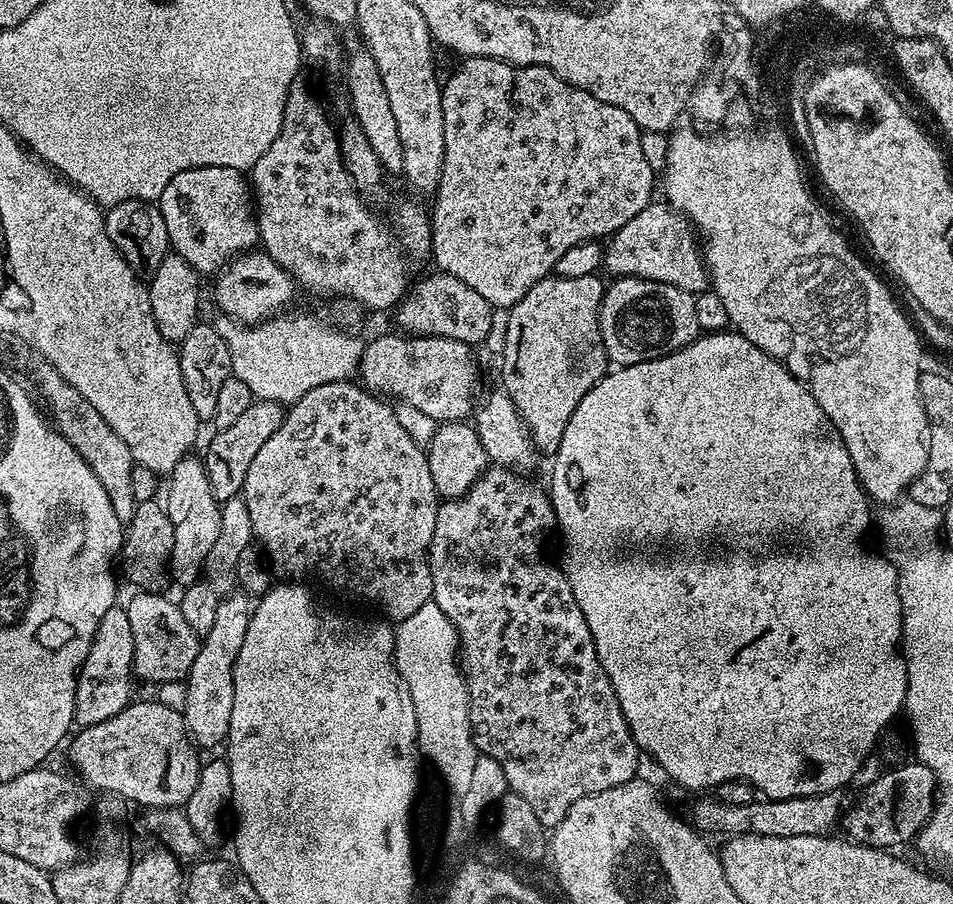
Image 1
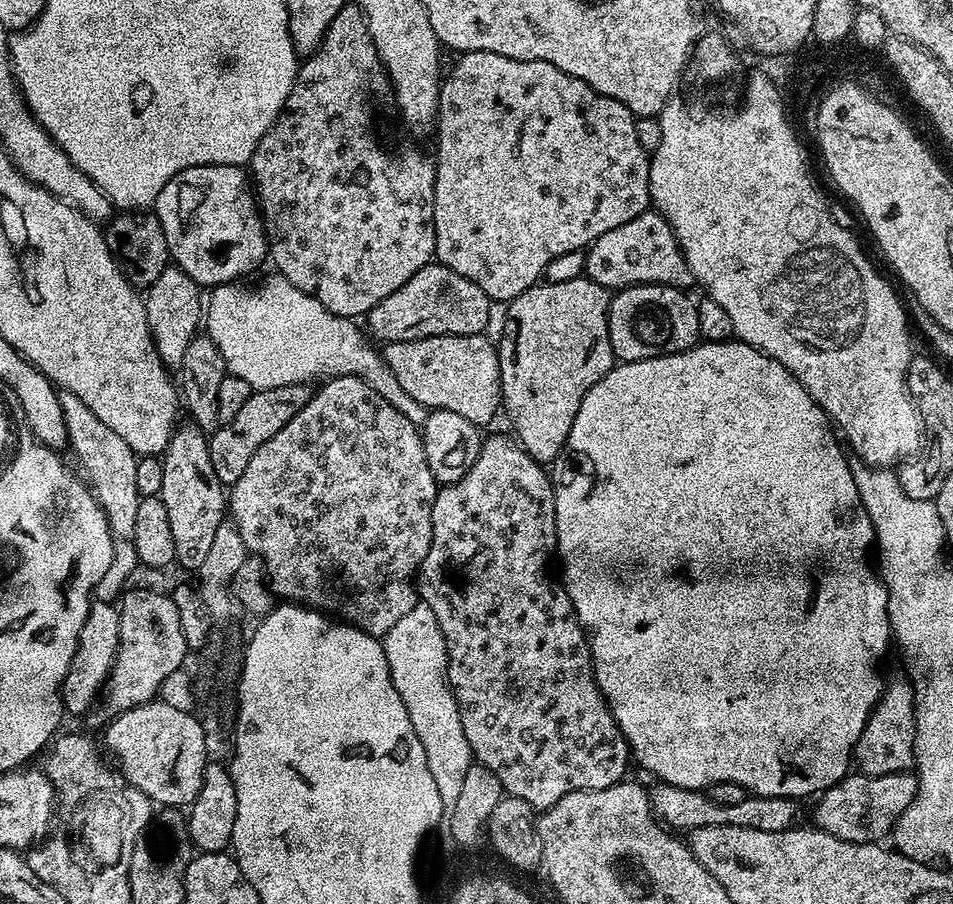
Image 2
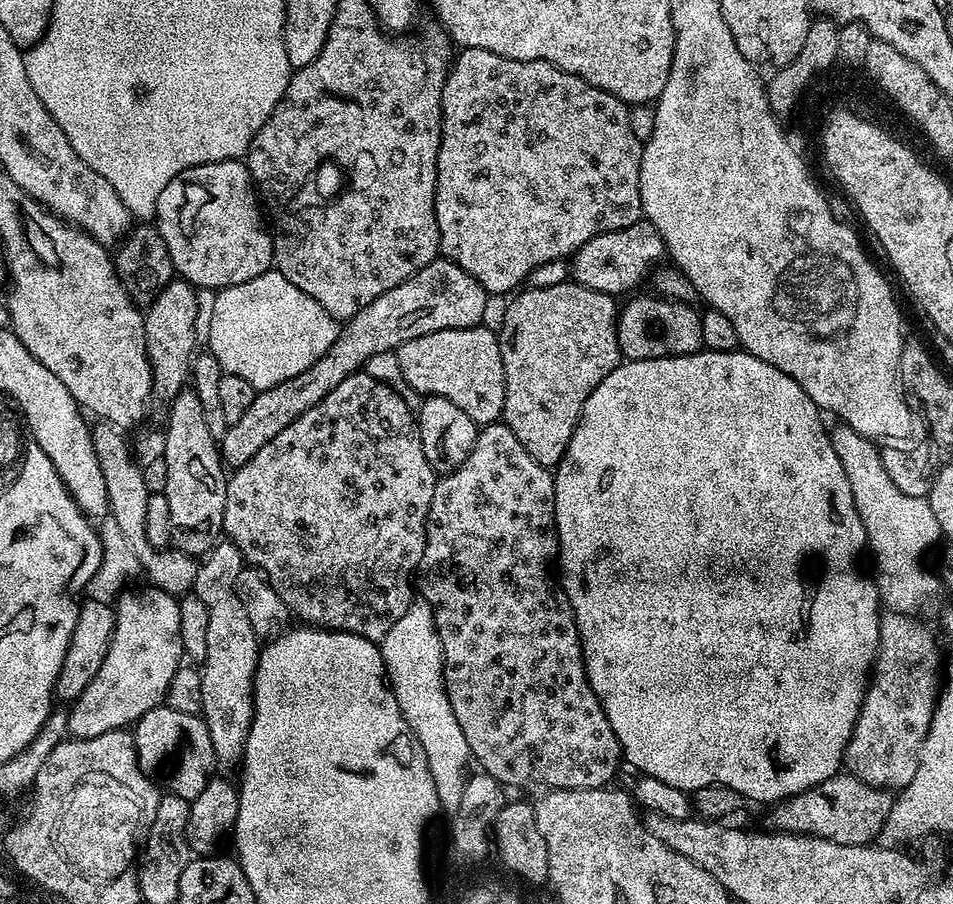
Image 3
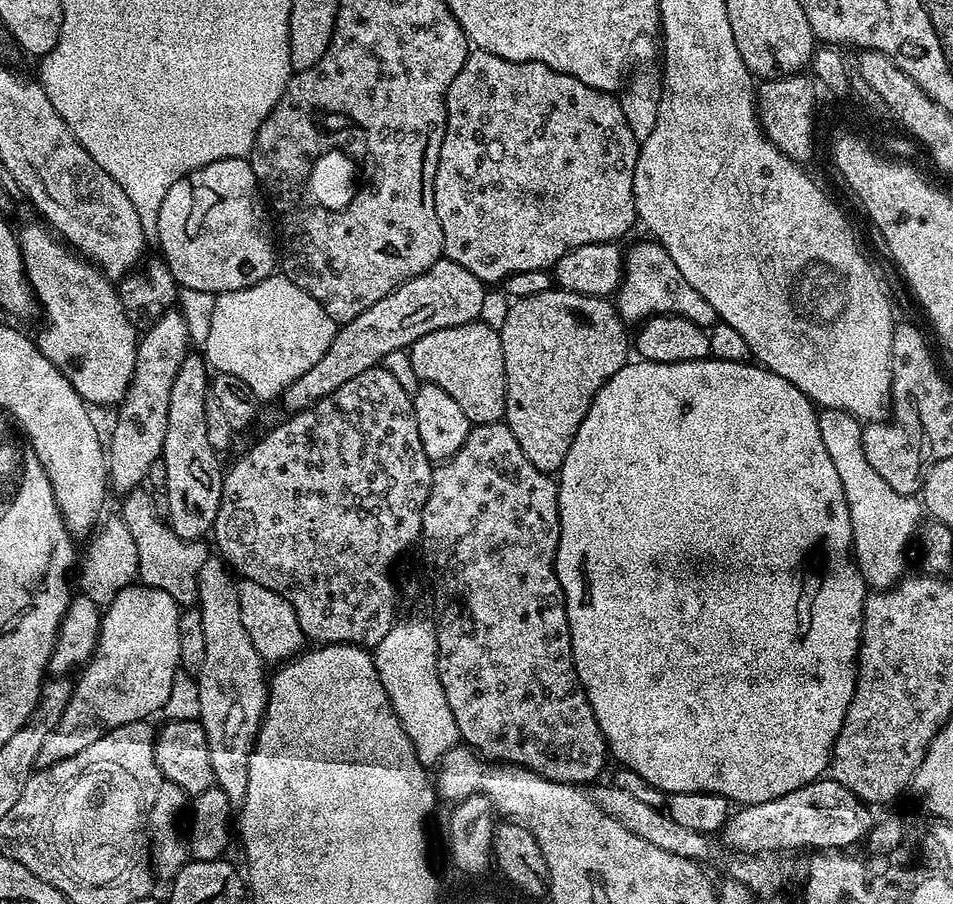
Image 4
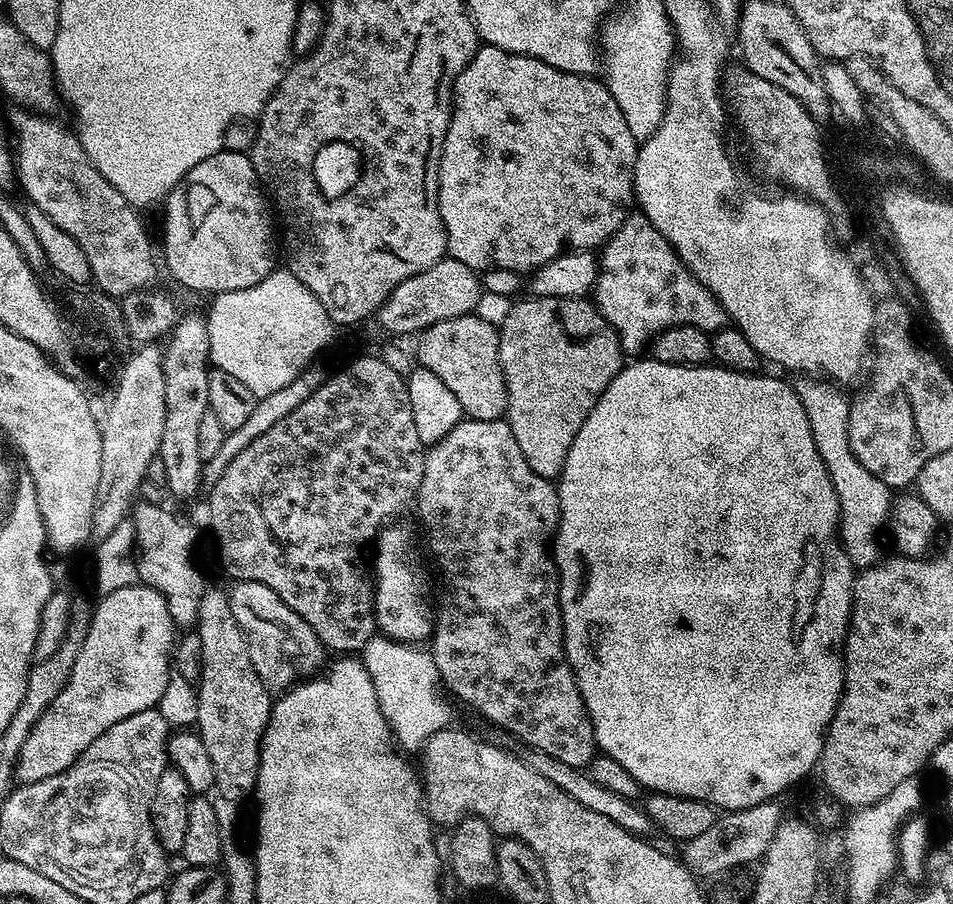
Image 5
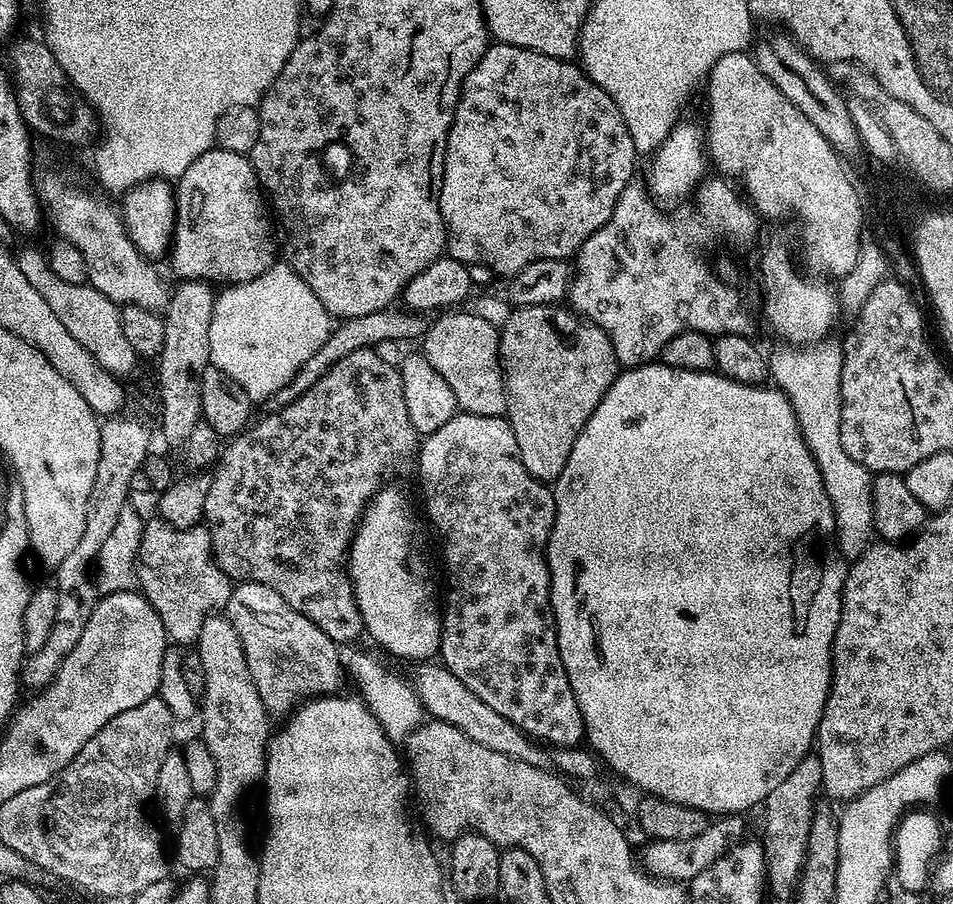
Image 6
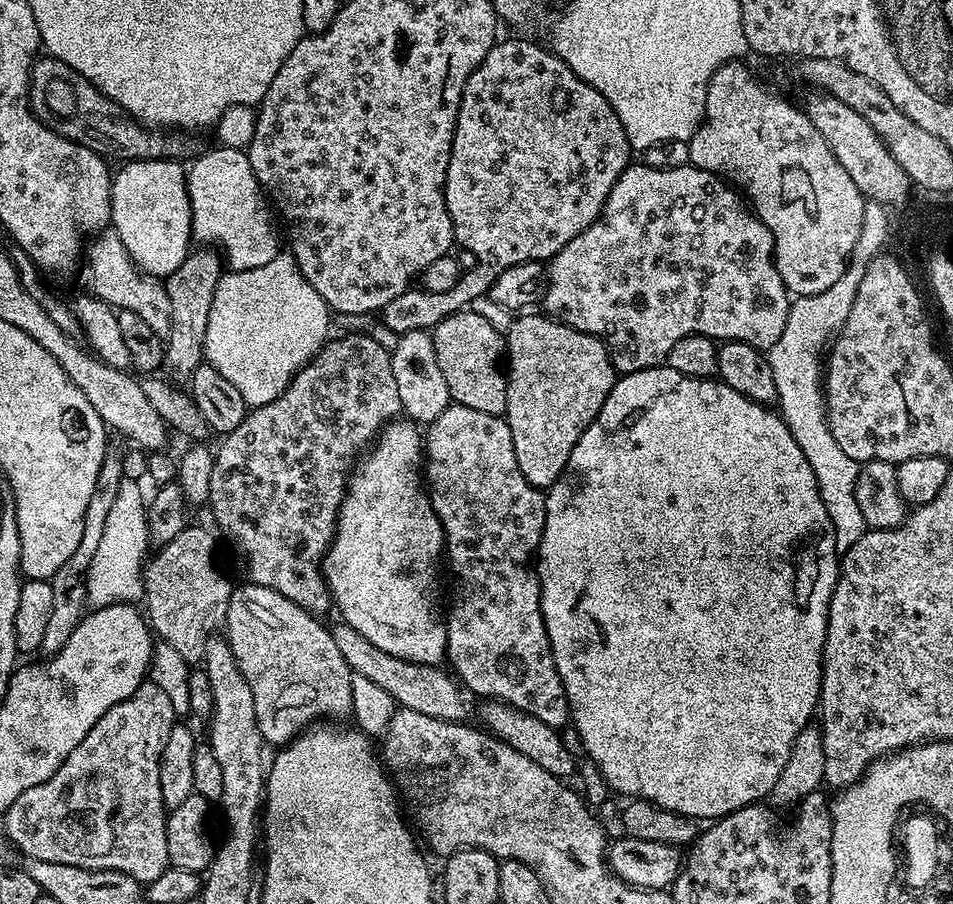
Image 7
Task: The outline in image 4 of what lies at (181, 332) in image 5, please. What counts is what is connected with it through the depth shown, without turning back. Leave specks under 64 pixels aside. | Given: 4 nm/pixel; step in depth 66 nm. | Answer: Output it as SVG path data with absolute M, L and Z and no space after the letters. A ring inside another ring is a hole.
M188 354L178 366L178 378L170 386L170 418L166 422L166 442L162 459L166 462L166 482L163 491L169 496L169 510L166 515L168 525L183 540L204 540L216 521L218 506L222 496L225 473L220 470L217 449L210 446L206 438L206 414L210 403L210 368L203 355Z

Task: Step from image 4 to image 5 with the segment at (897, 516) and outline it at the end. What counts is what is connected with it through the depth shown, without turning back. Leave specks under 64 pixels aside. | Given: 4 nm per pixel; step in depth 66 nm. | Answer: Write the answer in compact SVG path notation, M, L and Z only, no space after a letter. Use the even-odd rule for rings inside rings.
M804 378L801 384L795 385L800 395L802 406L806 410L806 418L810 420L810 434L814 434L814 446L818 446L818 454L822 454L822 462L826 462L826 470L830 474L830 482L834 482L834 494L838 494L840 507L840 542L844 553L850 558L853 569L863 570L872 567L881 559L880 527L887 525L892 510L893 493L879 480L858 458L854 458L854 450L850 450L848 437L848 405L849 397L843 396L839 387L820 378Z

